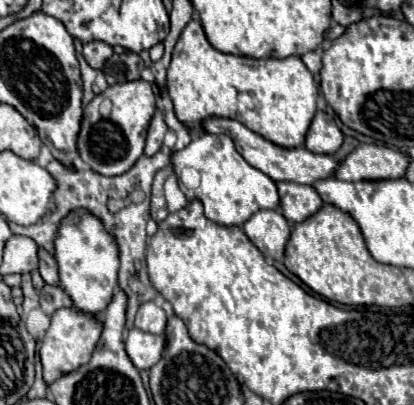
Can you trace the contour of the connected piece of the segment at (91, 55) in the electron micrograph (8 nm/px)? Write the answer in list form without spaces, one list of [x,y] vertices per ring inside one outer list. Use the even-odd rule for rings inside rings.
[[[92,40],[92,42],[84,44],[84,52],[82,54],[84,54],[86,62],[92,68],[100,70],[104,66],[104,60],[108,60],[108,56],[112,56],[112,46],[108,46],[108,44],[100,42],[100,40]]]

